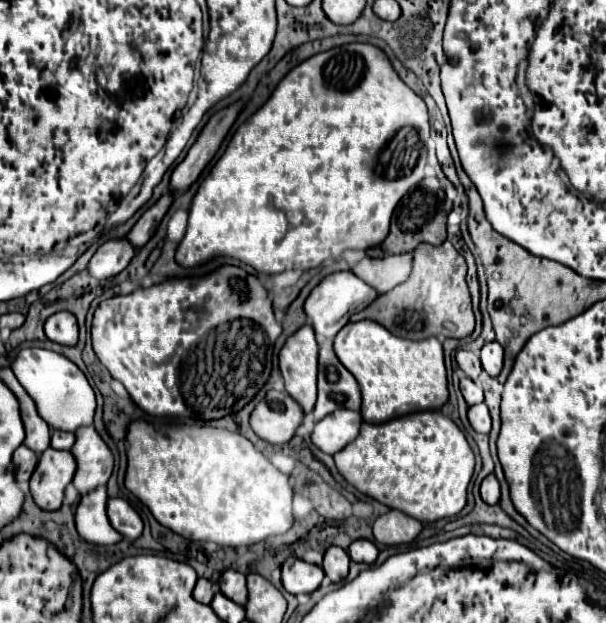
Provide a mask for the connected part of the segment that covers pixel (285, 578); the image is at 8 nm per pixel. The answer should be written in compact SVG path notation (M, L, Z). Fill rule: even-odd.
M290 557L282 563L282 585L288 593L312 593L324 579L324 571L318 565L310 565L298 557Z

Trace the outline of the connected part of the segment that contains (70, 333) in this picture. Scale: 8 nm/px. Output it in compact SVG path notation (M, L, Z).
M68 311L50 315L50 319L46 319L44 323L44 331L50 341L60 345L76 345L78 341L78 323Z

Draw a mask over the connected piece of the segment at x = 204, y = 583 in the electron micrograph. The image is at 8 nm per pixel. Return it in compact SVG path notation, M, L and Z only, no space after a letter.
M198 579L196 587L194 587L194 599L204 603L204 605L210 605L212 597L214 597L214 585L208 581L208 579Z

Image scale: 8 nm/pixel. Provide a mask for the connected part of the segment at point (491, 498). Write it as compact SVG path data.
M488 475L482 485L480 485L480 497L484 503L490 503L490 505L496 505L498 499L500 499L500 485L498 485L498 479L492 475Z

